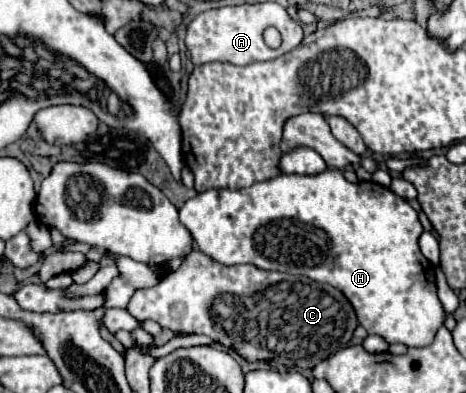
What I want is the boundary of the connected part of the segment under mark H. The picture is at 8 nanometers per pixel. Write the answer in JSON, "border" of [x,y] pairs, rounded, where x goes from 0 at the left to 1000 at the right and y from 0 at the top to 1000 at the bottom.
{"border":[[[697,433],[680,448],[603,443],[517,483],[453,478],[427,489],[397,514],[384,555],[427,636],[470,672],[543,672],[564,687],[646,697],[727,733],[758,774],[770,824],[792,850],[822,855],[835,875],[921,880],[933,840],[955,814],[955,789],[938,758],[929,677],[908,656],[895,621],[908,595],[899,550],[873,509],[800,458],[753,468],[736,453],[732,433]]]}

